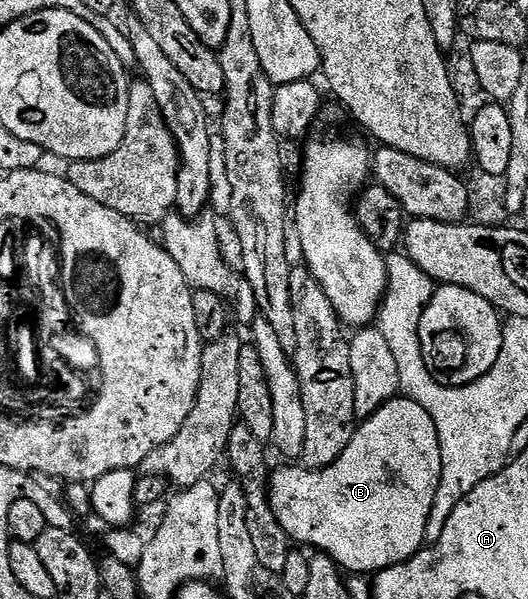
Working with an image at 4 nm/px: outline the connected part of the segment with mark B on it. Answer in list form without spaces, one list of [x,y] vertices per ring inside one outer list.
[[[395,397],[395,399],[388,401],[380,409],[376,409],[376,413],[372,413],[372,417],[363,419],[357,424],[352,441],[348,441],[348,449],[344,449],[344,453],[340,453],[340,457],[334,463],[317,469],[311,469],[305,465],[297,466],[282,467],[278,472],[275,470],[269,476],[271,509],[275,513],[276,519],[281,523],[285,533],[289,535],[295,544],[311,543],[312,546],[319,547],[320,550],[324,551],[322,553],[329,556],[341,570],[343,567],[346,573],[353,573],[363,577],[388,569],[397,563],[406,563],[416,552],[422,550],[427,542],[426,530],[432,513],[432,505],[436,501],[436,493],[440,489],[440,481],[442,480],[442,454],[440,453],[440,441],[436,433],[436,421],[432,421],[432,417],[428,417],[428,409],[424,409],[424,405],[416,405],[416,401],[405,397]]]

